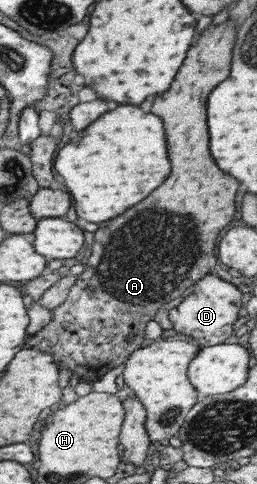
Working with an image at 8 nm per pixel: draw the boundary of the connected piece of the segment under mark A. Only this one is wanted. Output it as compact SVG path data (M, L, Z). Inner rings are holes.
M232 19L218 25L208 25L202 35L198 35L196 43L192 43L192 47L186 51L186 57L170 89L162 95L156 95L152 103L152 113L162 119L166 129L166 149L172 165L170 177L166 177L166 181L162 181L162 185L154 193L126 209L122 215L114 217L114 221L102 221L97 225L98 229L92 234L94 240L90 255L83 264L84 270L75 276L66 299L52 310L49 327L28 339L26 347L51 353L58 367L68 370L70 375L75 373L79 380L92 383L120 363L124 363L130 353L140 348L140 343L144 341L142 331L146 322L152 319L159 306L176 299L184 289L219 265L218 259L214 257L214 243L220 231L230 223L234 215L234 197L238 181L222 173L208 153L204 105L206 95L228 77L230 53L236 35L234 27ZM129 332L134 335L132 340L127 342L125 337Z

